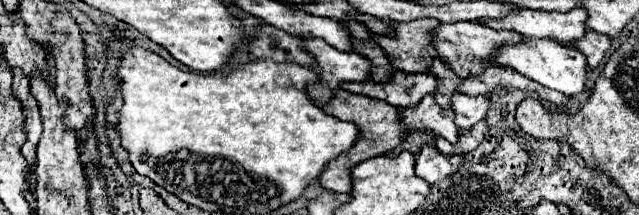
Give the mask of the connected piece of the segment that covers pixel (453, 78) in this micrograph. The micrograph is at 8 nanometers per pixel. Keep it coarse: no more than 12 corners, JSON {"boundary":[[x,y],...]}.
{"boundary":[[439,59],[429,73],[439,79],[433,93],[437,105],[449,109],[449,97],[461,85],[461,79]]}

